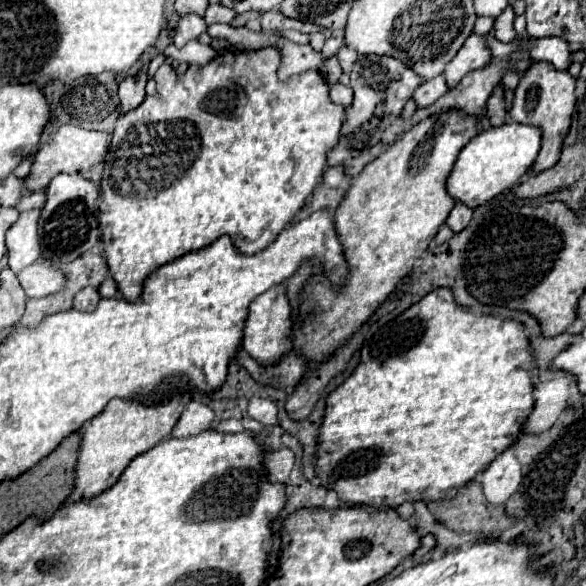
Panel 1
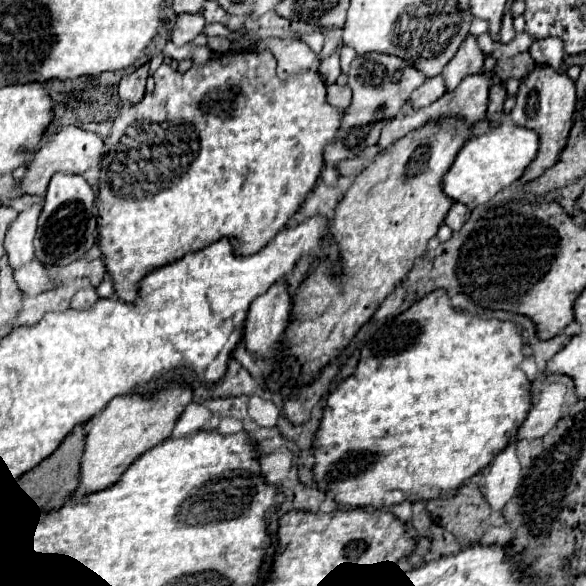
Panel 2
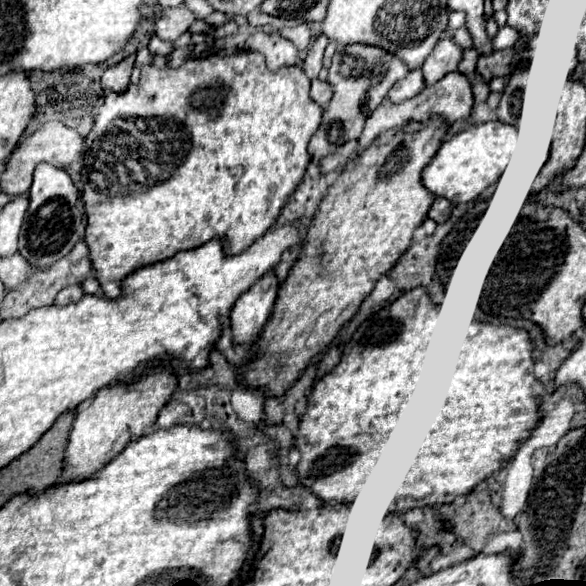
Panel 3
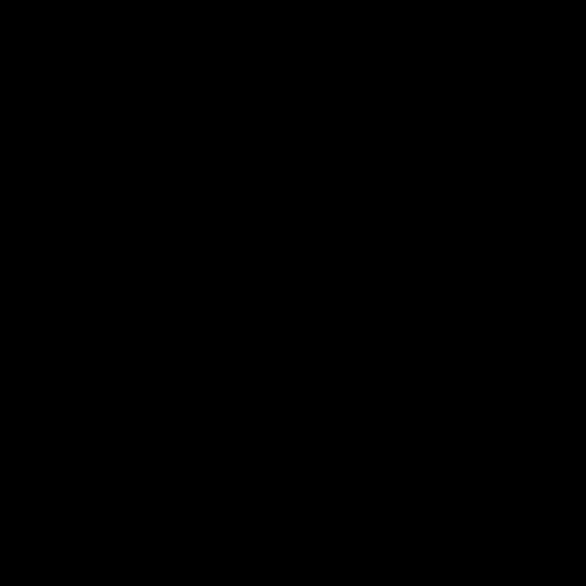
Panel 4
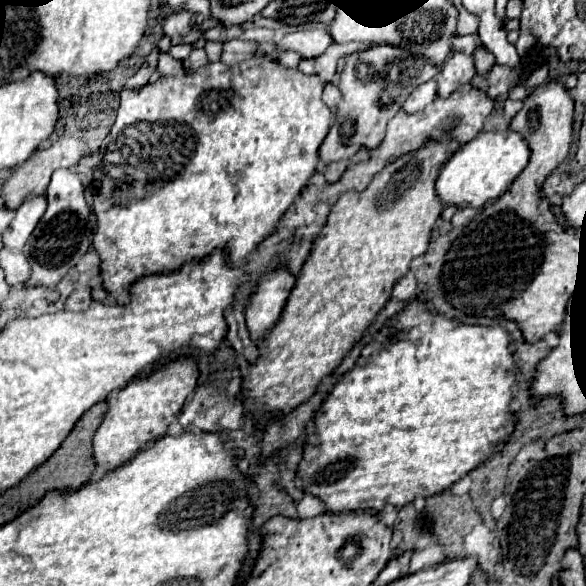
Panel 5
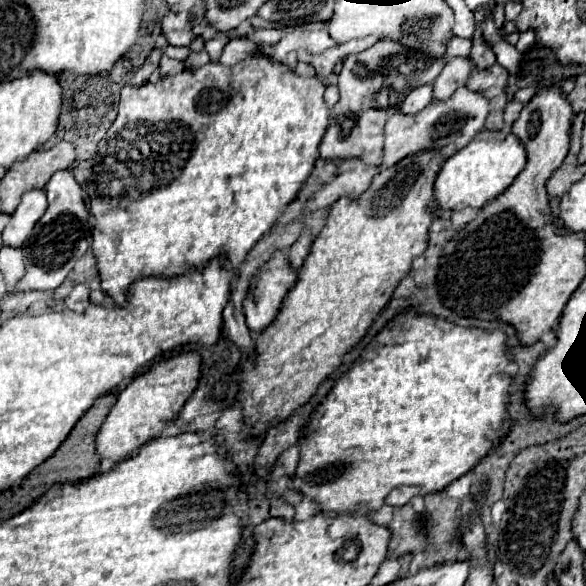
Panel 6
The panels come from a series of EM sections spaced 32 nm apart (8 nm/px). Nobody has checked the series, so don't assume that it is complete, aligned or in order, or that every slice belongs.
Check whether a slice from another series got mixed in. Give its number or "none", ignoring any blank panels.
none

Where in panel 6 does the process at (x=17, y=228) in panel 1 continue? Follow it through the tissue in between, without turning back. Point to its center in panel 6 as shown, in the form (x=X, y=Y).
(x=32, y=208)

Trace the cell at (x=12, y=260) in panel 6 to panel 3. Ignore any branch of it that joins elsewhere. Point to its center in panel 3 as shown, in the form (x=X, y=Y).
(x=15, y=271)

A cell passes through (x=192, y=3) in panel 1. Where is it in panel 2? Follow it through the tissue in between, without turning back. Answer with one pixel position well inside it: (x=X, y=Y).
(x=187, y=1)

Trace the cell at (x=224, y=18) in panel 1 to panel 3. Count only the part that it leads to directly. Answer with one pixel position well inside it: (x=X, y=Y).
(x=200, y=7)

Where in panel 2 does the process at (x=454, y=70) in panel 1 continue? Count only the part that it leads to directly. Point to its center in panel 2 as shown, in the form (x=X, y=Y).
(x=470, y=59)

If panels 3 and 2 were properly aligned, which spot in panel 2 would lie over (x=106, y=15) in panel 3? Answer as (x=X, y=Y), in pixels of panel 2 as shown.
(x=125, y=22)

